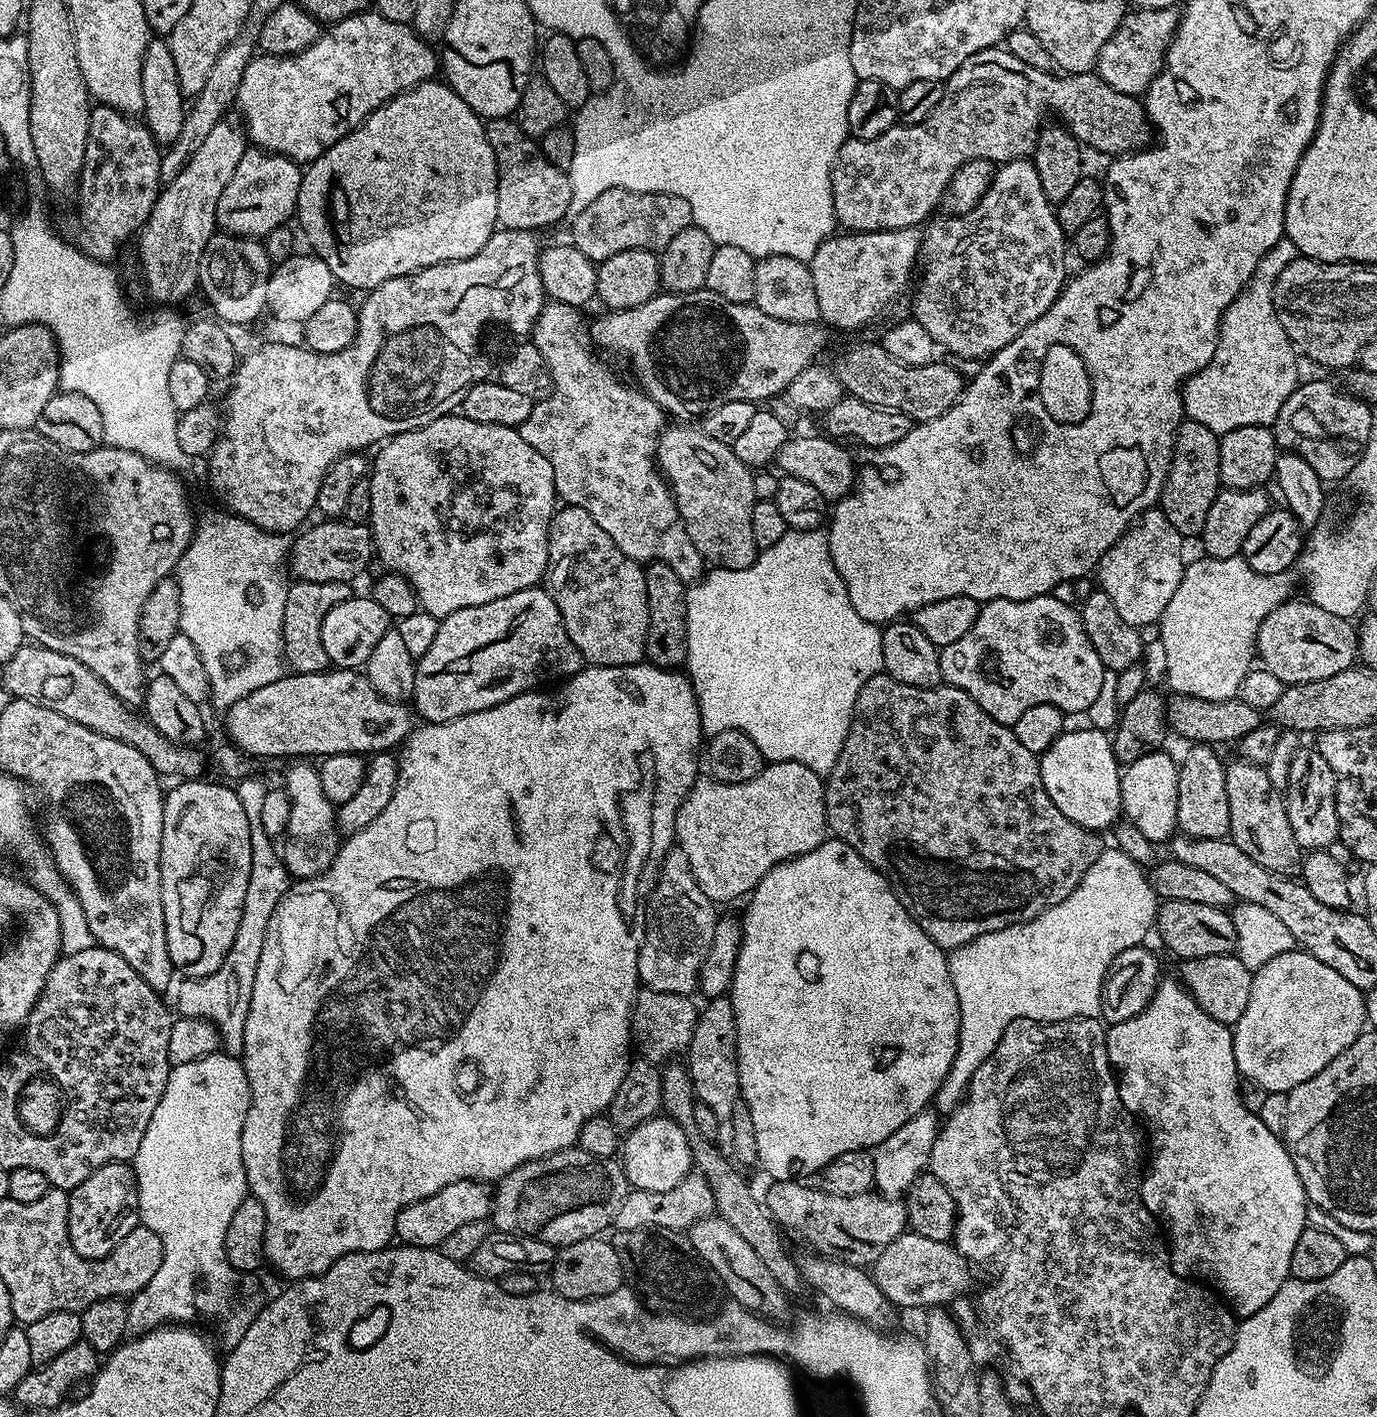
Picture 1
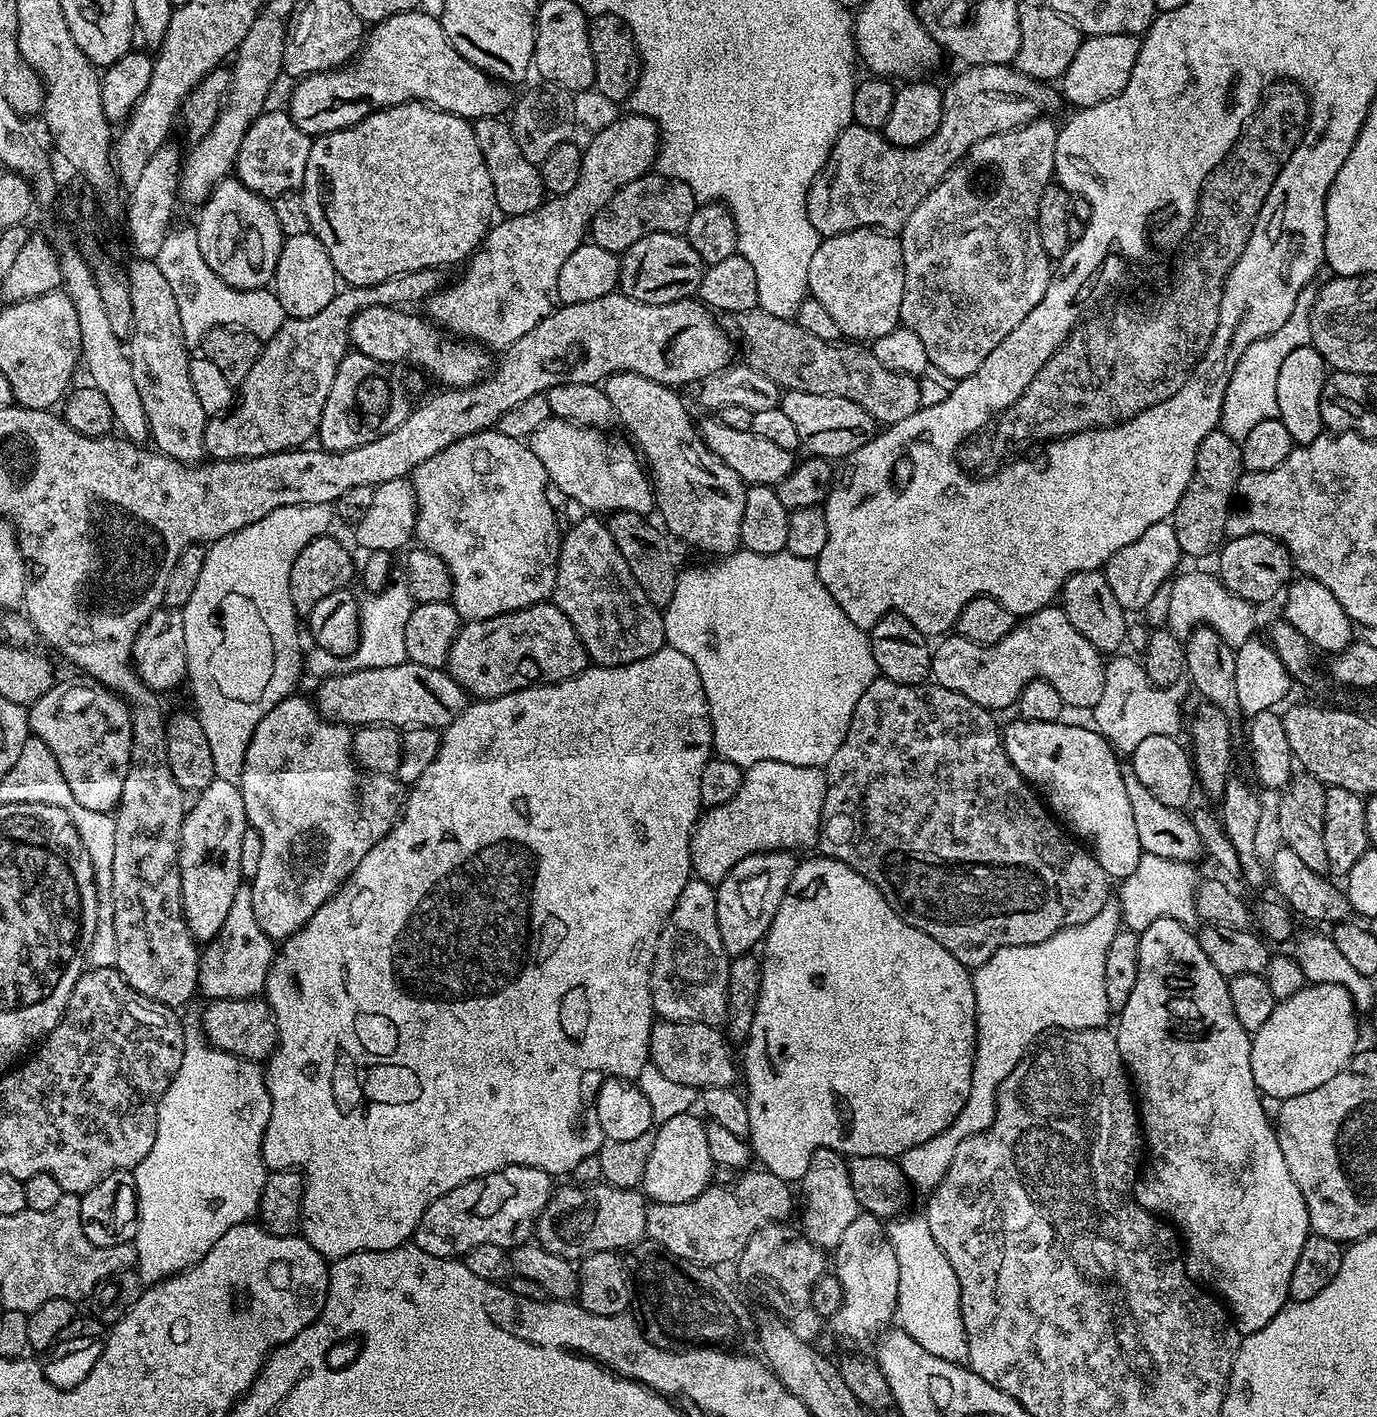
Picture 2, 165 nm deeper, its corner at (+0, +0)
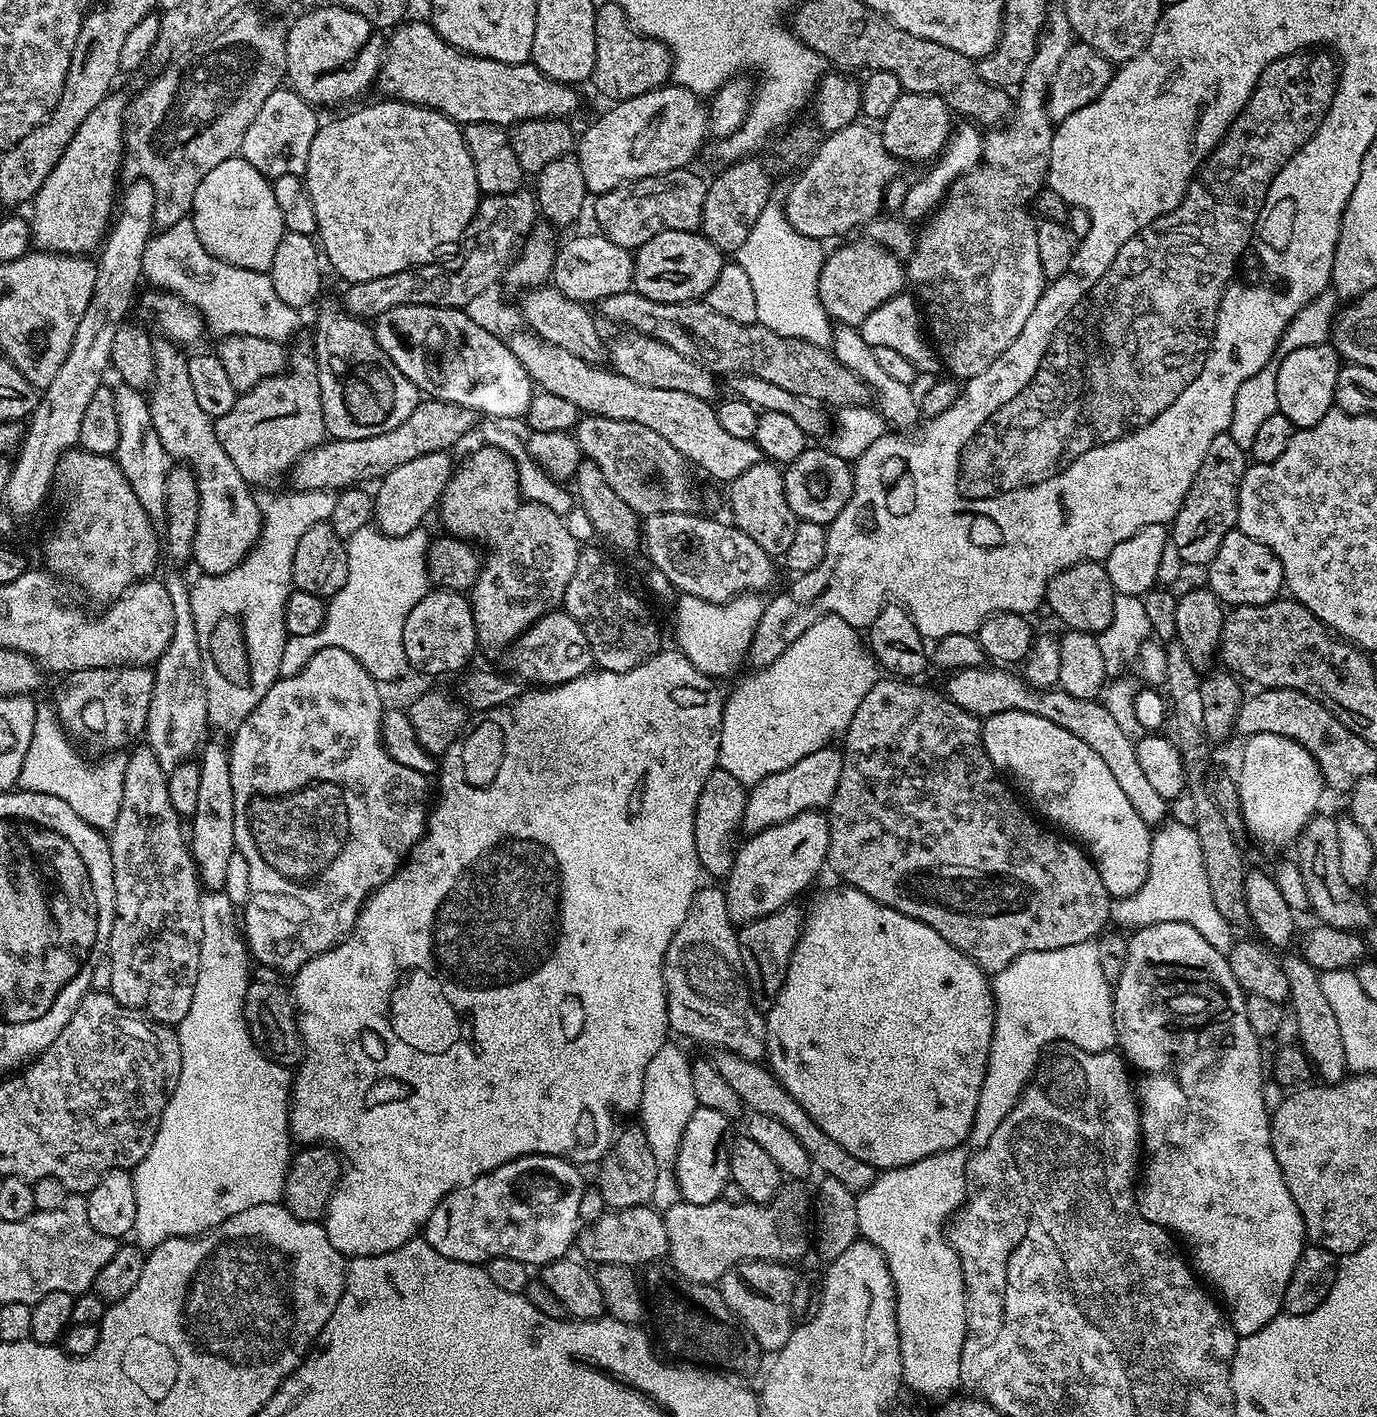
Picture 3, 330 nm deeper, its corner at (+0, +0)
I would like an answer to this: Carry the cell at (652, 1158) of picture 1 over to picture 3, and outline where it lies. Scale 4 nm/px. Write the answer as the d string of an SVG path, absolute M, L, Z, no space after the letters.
M697 1106L694 1114L690 1114L690 1122L686 1122L686 1130L682 1134L680 1150L676 1155L674 1171L676 1183L680 1187L681 1197L690 1204L709 1204L721 1199L723 1187L730 1182L730 1162L728 1150L729 1117L718 1110Z

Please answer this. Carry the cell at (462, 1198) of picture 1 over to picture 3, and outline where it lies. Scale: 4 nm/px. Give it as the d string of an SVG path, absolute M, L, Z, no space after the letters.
M519 1156L442 1197L424 1225L422 1236L428 1239L425 1240L427 1247L438 1254L467 1264L484 1266L499 1256L529 1266L543 1266L565 1259L578 1240L579 1203L586 1191L584 1176L580 1172L583 1171L577 1165L557 1156Z

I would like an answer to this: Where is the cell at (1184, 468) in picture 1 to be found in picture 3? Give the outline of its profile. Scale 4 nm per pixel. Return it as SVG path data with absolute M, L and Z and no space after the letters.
M1227 432L1218 434L1214 442L1210 442L1206 458L1202 458L1202 466L1198 466L1198 474L1194 474L1194 482L1175 520L1170 524L1170 541L1177 547L1185 565L1206 566L1218 552L1222 538L1237 527L1240 483L1249 463L1245 449L1240 448L1238 442L1234 442L1234 438L1230 438Z

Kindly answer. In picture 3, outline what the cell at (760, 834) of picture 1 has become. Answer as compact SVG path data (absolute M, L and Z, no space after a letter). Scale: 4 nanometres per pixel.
M816 746L801 755L786 770L778 774L770 774L751 785L744 801L744 818L742 828L745 833L755 834L771 824L780 824L791 816L807 810L818 810L832 802L832 795L838 786L838 778L842 778L843 751L834 746Z

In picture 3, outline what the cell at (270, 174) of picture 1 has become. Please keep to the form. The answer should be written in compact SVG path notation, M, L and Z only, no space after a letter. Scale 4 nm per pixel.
M281 86L274 89L262 102L262 110L250 122L250 130L246 130L246 138L242 138L239 155L263 176L303 177L308 171L310 158L310 142L314 142L314 134L318 127L317 109L301 98L291 87Z

